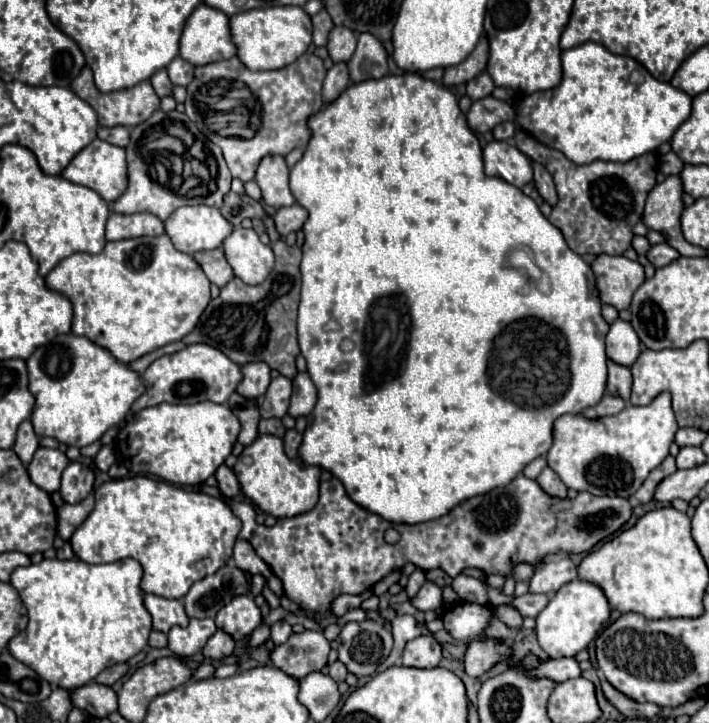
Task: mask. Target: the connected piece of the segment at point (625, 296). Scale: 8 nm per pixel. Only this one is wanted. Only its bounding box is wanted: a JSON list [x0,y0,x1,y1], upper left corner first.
[590,255,644,309]

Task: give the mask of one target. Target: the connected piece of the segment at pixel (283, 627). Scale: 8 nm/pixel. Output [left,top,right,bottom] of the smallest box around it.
[270,621,292,645]

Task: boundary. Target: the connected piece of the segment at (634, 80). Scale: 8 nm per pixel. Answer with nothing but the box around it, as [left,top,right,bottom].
[514,41,690,165]

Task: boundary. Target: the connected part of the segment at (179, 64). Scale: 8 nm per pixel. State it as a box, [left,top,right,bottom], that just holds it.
[166,57,194,87]

